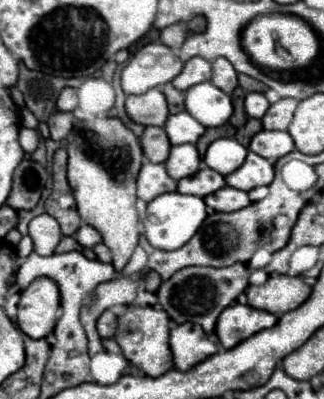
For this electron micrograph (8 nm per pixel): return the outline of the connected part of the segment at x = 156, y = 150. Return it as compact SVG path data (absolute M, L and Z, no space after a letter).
M147 126L143 136L141 136L141 146L143 146L143 154L151 162L165 162L169 158L171 142L169 142L169 138L167 138L163 128Z

